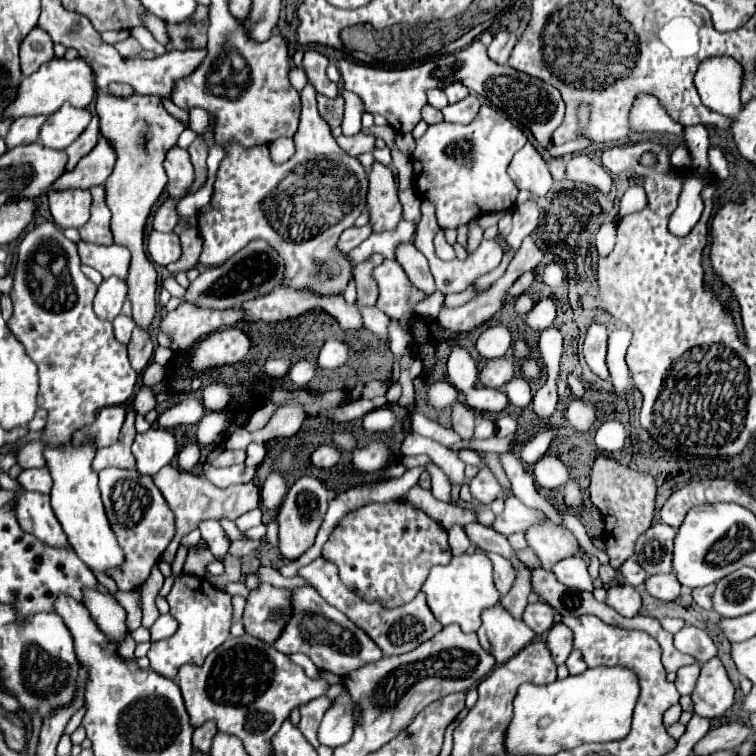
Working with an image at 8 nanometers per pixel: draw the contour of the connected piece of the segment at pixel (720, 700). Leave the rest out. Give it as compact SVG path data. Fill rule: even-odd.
M718 657L706 661L702 665L702 673L698 677L696 689L692 693L694 713L700 717L720 717L734 703L734 685L728 679L728 673Z

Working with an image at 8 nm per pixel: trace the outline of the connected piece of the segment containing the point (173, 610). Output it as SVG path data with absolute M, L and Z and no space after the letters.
M180 573L174 579L174 587L168 595L170 615L178 621L178 631L170 639L162 639L162 641L152 643L152 647L148 651L150 667L156 673L172 679L178 673L180 665L186 665L186 663L202 665L206 655L212 653L216 647L220 647L230 635L232 613L234 613L230 599L232 597L228 593L214 587L210 581L196 577L196 575Z

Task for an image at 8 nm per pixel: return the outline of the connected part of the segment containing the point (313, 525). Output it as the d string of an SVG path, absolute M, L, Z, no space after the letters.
M300 477L290 489L288 495L282 501L280 513L278 513L278 535L280 535L280 543L278 549L280 553L294 561L298 559L302 553L306 553L316 539L316 533L324 521L326 509L328 509L328 499L330 499L330 491L316 479L316 477Z

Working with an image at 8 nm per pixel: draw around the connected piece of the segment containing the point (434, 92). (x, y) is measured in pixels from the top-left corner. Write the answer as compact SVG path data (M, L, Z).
M430 89L426 95L428 95L428 103L430 103L432 107L436 107L436 109L444 109L444 107L448 105L446 93L444 93L442 89Z

